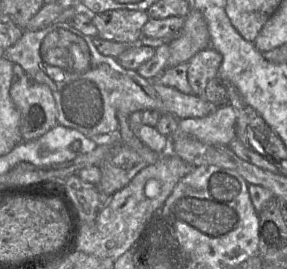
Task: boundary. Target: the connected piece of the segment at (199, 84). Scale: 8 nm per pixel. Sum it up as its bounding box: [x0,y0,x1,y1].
[187,47,222,97]

